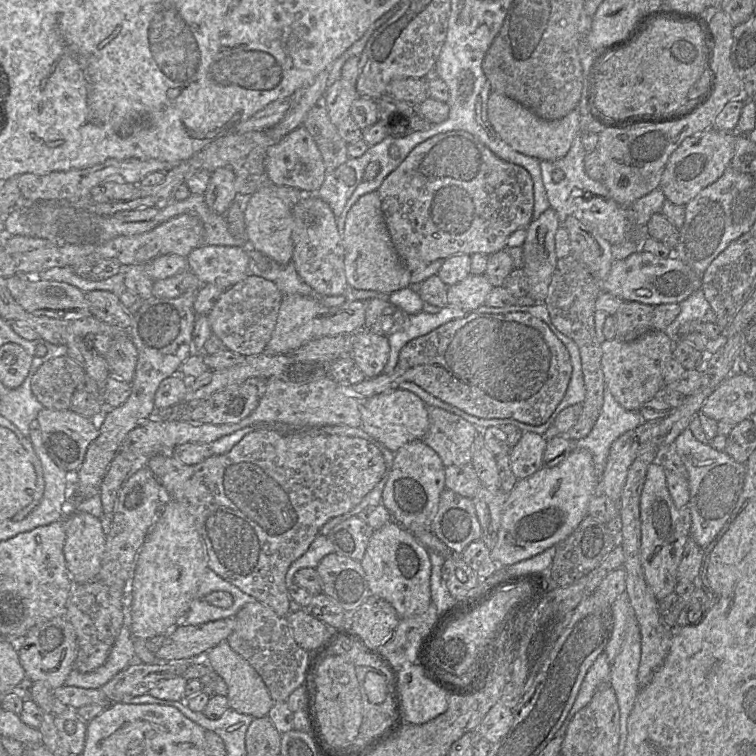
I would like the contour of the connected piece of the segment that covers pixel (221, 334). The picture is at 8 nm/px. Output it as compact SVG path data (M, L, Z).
M247 276L236 285L225 290L214 307L207 313L212 334L216 335L228 350L240 355L251 356L263 352L276 326L283 296L274 282L259 276Z

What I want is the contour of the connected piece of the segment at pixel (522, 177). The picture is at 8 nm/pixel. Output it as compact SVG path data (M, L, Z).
M466 131L441 133L415 146L405 160L384 179L377 192L381 199L381 209L394 248L402 263L411 273L424 269L435 260L445 260L453 255L473 255L474 253L491 255L505 249L509 236L520 227L527 227L533 220L534 192L530 173L522 166L502 160L474 135Z

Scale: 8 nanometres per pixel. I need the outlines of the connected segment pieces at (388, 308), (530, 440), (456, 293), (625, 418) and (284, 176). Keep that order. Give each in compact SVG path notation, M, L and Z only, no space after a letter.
M371 298L365 301L364 328L375 334L389 336L401 329L408 315L389 303L379 298Z
M524 432L510 451L511 467L518 479L524 479L543 467L543 454L547 446L544 435Z
M470 274L457 284L448 286L446 306L457 307L469 313L485 304L493 286L484 274Z
M605 387L604 402L599 417L590 433L579 440L570 439L571 452L588 450L593 458L595 470L601 476L612 443L622 434L644 422L640 411L625 409Z
M300 126L270 146L266 151L265 169L268 181L277 186L287 186L306 194L316 193L326 177L326 167L312 136Z

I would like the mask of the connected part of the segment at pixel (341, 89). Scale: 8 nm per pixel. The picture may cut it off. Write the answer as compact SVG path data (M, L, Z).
M340 77L327 88L325 97L329 118L334 125L338 126L350 115L351 105L359 95L356 84Z

